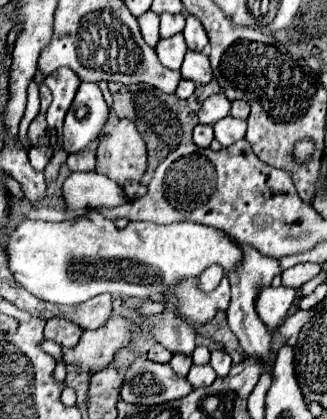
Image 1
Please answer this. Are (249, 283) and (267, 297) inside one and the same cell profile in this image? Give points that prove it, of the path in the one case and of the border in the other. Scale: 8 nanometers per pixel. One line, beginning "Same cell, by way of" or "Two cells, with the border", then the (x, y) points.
Two cells, with the border (271, 285), (263, 285), (260, 288), (255, 299), (255, 307), (260, 320), (265, 324), (265, 327), (268, 327), (269, 335), (272, 335), (274, 338)

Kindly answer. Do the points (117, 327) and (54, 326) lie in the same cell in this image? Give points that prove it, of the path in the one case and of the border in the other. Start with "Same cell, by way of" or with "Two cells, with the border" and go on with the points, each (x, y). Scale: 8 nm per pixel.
Two cells, with the border (63, 347), (72, 348), (72, 346), (76, 346), (84, 330)

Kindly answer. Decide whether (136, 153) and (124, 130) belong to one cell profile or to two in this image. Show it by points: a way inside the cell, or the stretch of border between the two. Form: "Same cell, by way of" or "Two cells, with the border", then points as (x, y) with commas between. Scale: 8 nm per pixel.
Same cell, by way of (129, 142)

